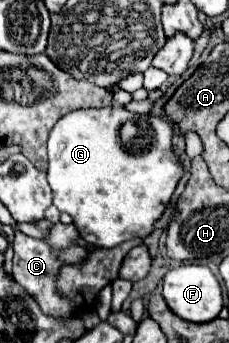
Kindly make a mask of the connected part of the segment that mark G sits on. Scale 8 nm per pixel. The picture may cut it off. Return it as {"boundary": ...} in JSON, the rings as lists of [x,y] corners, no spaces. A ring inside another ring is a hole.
{"boundary":[[[107,106],[97,110],[75,110],[63,116],[49,134],[49,170],[47,180],[53,190],[53,204],[59,212],[67,212],[79,236],[97,248],[115,248],[131,238],[147,238],[155,230],[155,222],[161,218],[169,204],[179,180],[183,178],[183,166],[173,152],[173,124],[159,116],[133,114],[123,106]],[[127,120],[139,120],[139,148],[125,148],[121,144],[121,124]]]}

